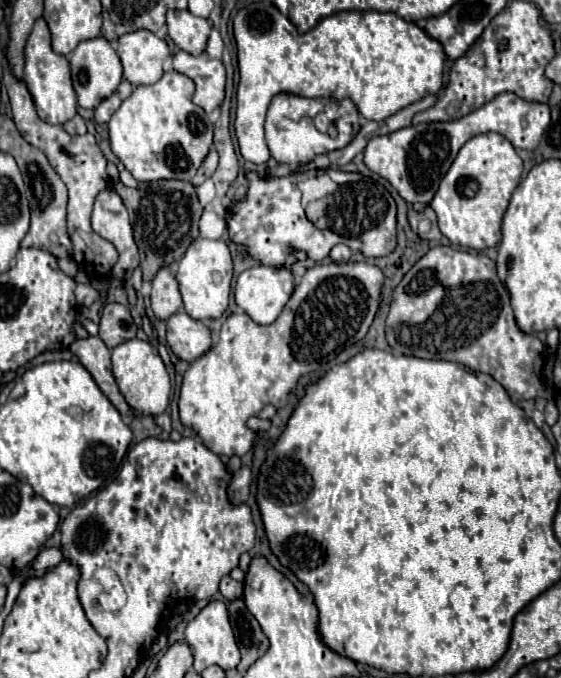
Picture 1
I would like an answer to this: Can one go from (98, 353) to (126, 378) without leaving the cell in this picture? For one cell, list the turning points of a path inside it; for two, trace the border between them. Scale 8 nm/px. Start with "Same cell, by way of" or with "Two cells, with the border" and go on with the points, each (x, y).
Two cells, with the border (110, 349), (113, 376), (123, 398), (134, 410), (135, 416)

